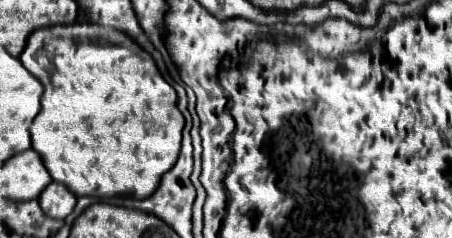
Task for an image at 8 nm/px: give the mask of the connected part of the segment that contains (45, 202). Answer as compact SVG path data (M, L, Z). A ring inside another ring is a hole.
M51 183L41 195L39 205L51 219L65 219L77 203L77 197L61 183Z

